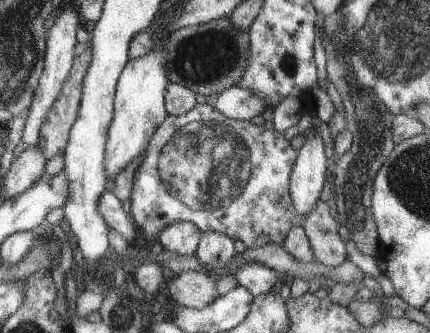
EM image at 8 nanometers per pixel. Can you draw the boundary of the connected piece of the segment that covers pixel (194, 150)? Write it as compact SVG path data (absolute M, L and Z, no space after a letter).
M206 103L196 104L192 109L180 115L167 115L158 126L153 135L150 136L149 146L146 147L144 157L140 165L134 170L132 189L129 195L130 208L129 214L133 219L136 228L142 235L142 242L151 242L157 240L158 234L167 226L175 221L189 221L194 224L201 233L209 231L230 237L231 240L241 240L247 249L262 247L264 244L273 243L281 245L286 238L287 231L295 223L294 207L290 197L289 180L293 170L293 160L295 160L295 150L289 146L289 142L277 134L275 130L265 130L262 125L254 125L250 121L236 121L223 116L215 107L211 108Z

